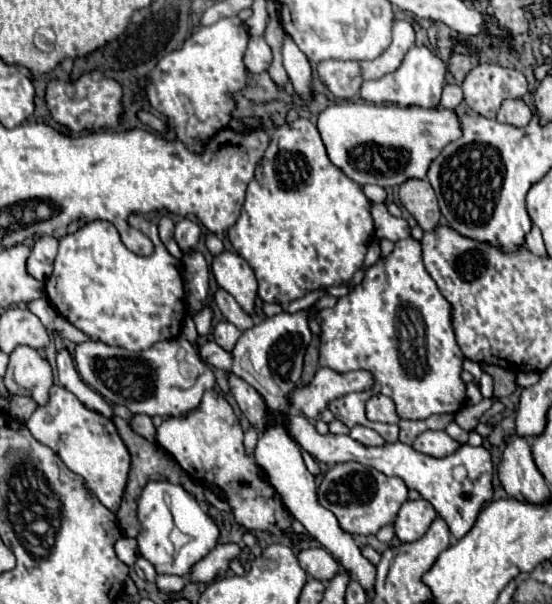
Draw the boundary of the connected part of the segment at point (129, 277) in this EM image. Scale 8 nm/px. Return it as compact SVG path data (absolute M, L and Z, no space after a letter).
M139 214L129 216L129 226L141 230L145 236L151 238L155 252L151 256L137 256L133 254L123 242L117 228L111 222L95 220L87 226L79 228L75 234L69 234L59 240L59 254L53 264L53 274L45 284L45 292L57 312L67 318L75 328L109 346L121 346L125 350L141 352L151 348L155 342L171 340L181 334L183 318L187 314L185 306L185 292L183 292L183 278L179 272L179 260L167 252L163 242L159 240L157 226L145 220Z

